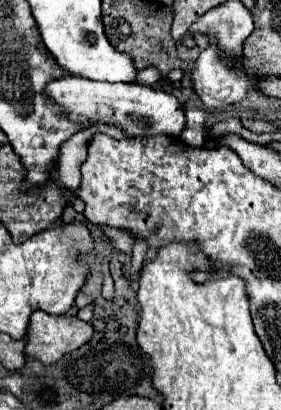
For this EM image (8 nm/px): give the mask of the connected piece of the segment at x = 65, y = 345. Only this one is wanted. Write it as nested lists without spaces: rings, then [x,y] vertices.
[[[35,311],[27,327],[25,355],[51,365],[65,353],[71,353],[85,345],[93,337],[91,323],[77,317],[57,317],[45,311]]]

